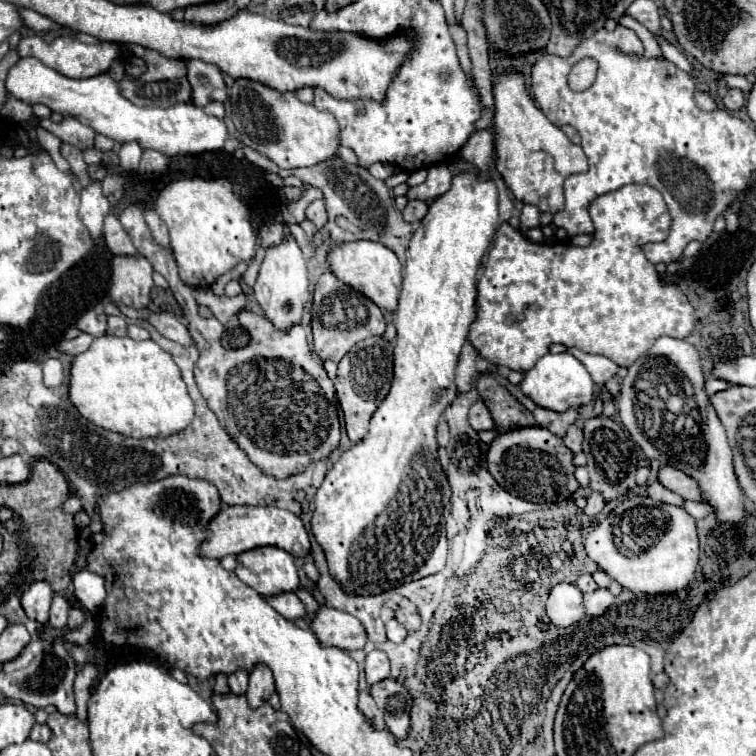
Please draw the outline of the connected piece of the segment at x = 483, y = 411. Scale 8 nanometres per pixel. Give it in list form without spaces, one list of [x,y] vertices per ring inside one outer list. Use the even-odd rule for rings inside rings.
[[[477,401],[471,409],[469,409],[469,423],[475,431],[483,431],[483,429],[495,429],[495,423],[491,419],[489,409],[485,407],[483,401]]]

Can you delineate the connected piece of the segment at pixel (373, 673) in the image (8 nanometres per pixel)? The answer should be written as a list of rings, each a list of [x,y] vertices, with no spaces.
[[[373,649],[373,651],[367,653],[367,659],[365,659],[365,677],[367,677],[369,685],[389,677],[389,659],[379,649]]]

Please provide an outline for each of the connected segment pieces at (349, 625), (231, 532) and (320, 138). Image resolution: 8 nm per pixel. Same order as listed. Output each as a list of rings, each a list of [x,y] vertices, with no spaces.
[[[323,605],[311,621],[313,633],[323,645],[339,647],[345,651],[363,649],[367,645],[367,631],[353,615]]]
[[[237,505],[237,507],[223,507],[221,513],[213,519],[213,525],[209,525],[209,541],[201,545],[203,557],[217,557],[223,559],[231,553],[243,553],[255,547],[279,547],[295,557],[305,557],[311,551],[307,529],[295,513],[287,509],[279,509],[275,505],[267,507],[253,507],[253,505]]]
[[[235,79],[231,93],[233,123],[241,135],[241,143],[253,147],[283,169],[309,167],[337,153],[339,127],[331,113],[319,111],[313,105],[301,103],[295,93],[279,93],[249,79]]]

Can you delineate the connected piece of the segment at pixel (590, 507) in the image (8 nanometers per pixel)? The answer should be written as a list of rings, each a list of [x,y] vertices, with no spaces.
[[[593,491],[591,495],[589,495],[589,499],[587,499],[587,507],[585,507],[585,513],[587,515],[599,515],[601,513],[601,509],[603,509],[603,505],[605,505],[605,499],[603,499],[603,495],[601,493],[597,493],[597,491]]]

